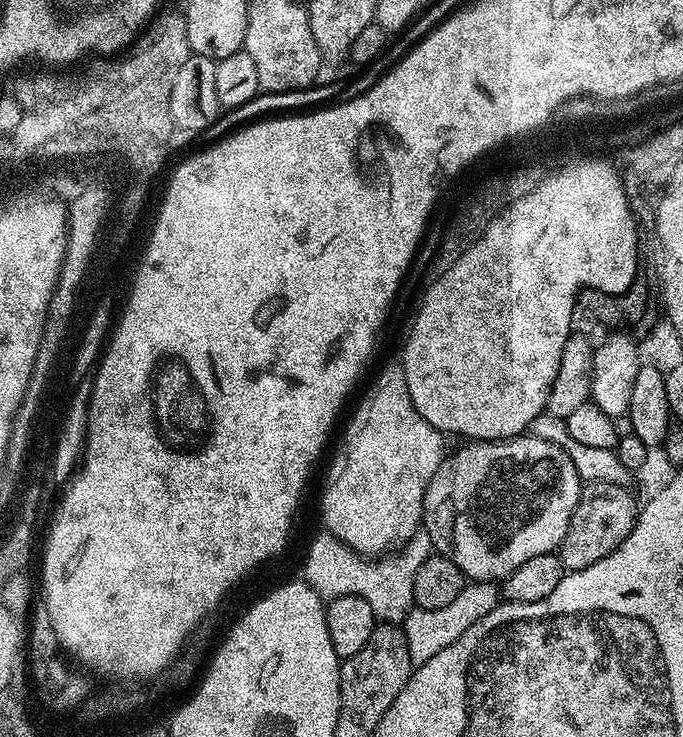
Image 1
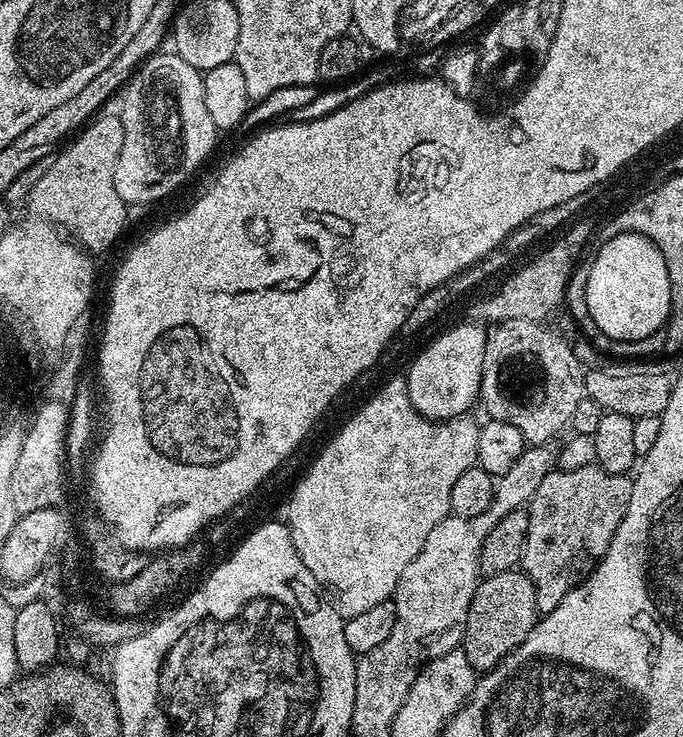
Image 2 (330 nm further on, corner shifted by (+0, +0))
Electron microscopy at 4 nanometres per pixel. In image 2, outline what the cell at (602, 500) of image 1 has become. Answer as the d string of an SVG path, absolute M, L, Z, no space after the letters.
M595 463L582 466L582 470L554 470L542 478L538 490L534 490L534 498L529 500L526 511L530 518L530 530L526 534L526 546L522 550L519 567L534 582L534 598L536 611L543 614L554 610L570 590L574 590L584 582L596 569L596 563L604 557L622 518L626 514L626 506L630 506L633 477L628 474L610 474Z

